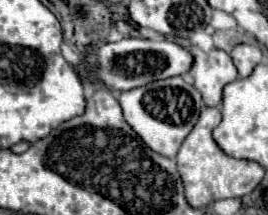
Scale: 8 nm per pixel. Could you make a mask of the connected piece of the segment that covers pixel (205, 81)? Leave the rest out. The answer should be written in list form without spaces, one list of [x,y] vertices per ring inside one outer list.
[[[167,37],[167,39],[181,43],[185,49],[189,49],[195,55],[193,67],[189,71],[191,77],[195,79],[195,87],[203,95],[205,105],[219,107],[221,97],[223,97],[223,87],[239,77],[231,57],[219,49],[205,53],[205,51],[189,45],[185,39],[177,39],[177,37]]]

